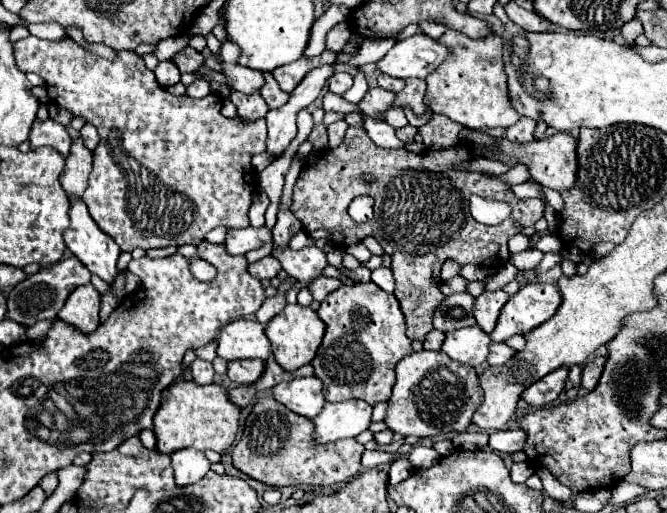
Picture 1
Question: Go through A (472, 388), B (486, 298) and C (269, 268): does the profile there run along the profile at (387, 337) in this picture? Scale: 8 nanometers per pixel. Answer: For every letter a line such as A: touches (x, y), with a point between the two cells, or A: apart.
A: touches (395, 373)
B: apart
C: apart

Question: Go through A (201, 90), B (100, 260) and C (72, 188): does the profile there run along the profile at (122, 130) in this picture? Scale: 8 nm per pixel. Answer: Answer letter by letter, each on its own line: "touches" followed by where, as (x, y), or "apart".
A: touches (197, 98)
B: touches (100, 227)
C: touches (89, 174)

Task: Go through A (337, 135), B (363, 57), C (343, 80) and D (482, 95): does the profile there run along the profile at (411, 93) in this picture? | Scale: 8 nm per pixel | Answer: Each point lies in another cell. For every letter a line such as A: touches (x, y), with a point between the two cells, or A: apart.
A: apart
B: apart
C: apart
D: touches (425, 93)

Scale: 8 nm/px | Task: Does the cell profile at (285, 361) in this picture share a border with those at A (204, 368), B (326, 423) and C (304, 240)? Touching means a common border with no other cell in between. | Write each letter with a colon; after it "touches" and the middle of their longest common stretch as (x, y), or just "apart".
A: apart
B: apart
C: apart

